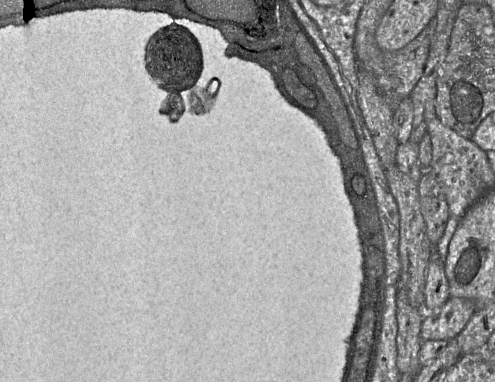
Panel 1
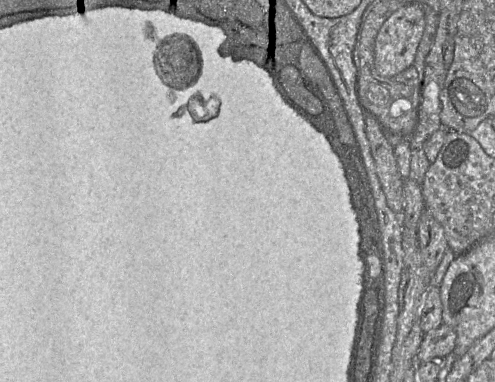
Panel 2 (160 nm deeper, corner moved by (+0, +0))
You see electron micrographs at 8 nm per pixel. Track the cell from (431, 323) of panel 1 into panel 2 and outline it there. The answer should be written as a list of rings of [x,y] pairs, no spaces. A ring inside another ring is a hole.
[[[444,323],[437,329],[426,333],[419,348],[417,363],[447,358],[454,351],[456,339],[454,329]]]

